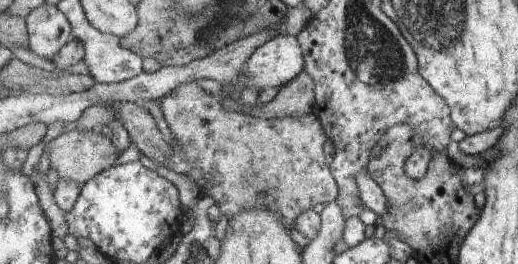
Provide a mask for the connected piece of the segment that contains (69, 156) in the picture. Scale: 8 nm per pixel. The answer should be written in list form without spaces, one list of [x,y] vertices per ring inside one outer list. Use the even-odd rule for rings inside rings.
[[[77,128],[69,132],[66,131],[49,145],[51,168],[55,169],[60,177],[77,180],[81,185],[85,185],[98,173],[115,166],[115,161],[119,159],[120,154],[121,151],[114,144],[112,138],[95,130],[87,131]]]

